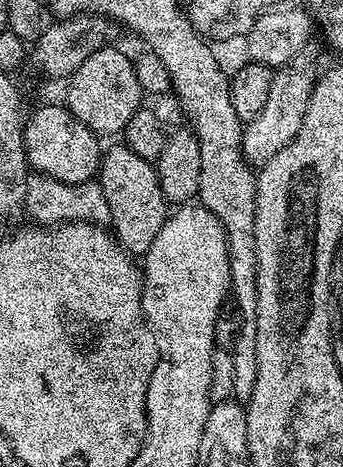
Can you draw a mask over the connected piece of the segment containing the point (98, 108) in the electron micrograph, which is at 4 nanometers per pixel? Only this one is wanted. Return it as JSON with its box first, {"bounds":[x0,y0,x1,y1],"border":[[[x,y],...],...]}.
{"bounds":[68,45,142,136],"border":[[[107,45],[97,52],[90,53],[82,65],[73,72],[68,80],[68,112],[82,125],[86,125],[97,136],[119,136],[130,117],[142,106],[142,92],[135,76],[133,60],[124,51],[119,51],[116,45]]]}

